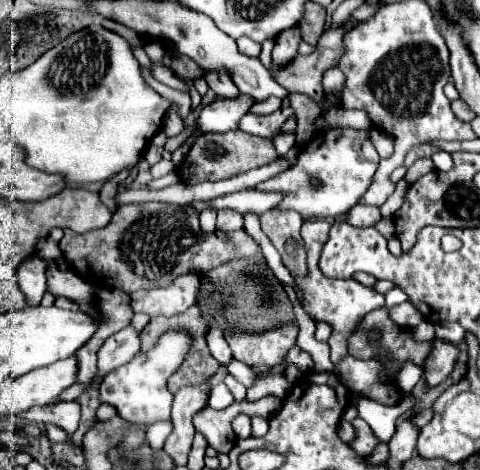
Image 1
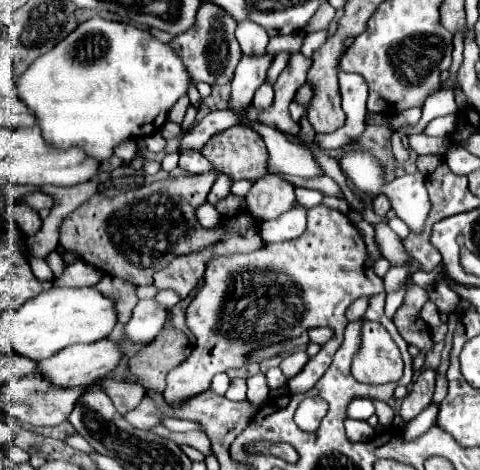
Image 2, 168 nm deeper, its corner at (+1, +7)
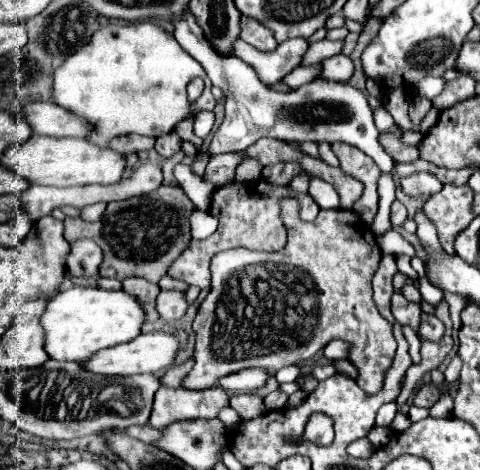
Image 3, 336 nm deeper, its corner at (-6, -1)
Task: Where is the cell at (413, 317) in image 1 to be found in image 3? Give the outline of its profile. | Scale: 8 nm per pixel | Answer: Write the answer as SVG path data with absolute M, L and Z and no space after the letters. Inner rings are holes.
M282 200L282 220L288 235L282 250L254 252L234 248L212 258L210 294L202 302L202 314L198 310L194 318L196 364L182 380L182 388L206 390L216 386L222 376L244 368L268 368L274 376L282 366L310 358L314 352L322 350L324 344L336 338L350 344L348 360L358 370L358 386L368 394L376 394L384 386L384 372L392 366L396 342L392 338L392 324L380 316L372 300L372 276L382 258L374 234L352 210L320 210L314 222L302 222L298 212L296 200Z

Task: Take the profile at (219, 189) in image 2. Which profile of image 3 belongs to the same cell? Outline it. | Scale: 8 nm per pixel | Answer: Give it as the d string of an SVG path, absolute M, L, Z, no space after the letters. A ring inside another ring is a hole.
M246 160L236 168L236 182L252 182L260 178L260 170L262 166L254 160Z

